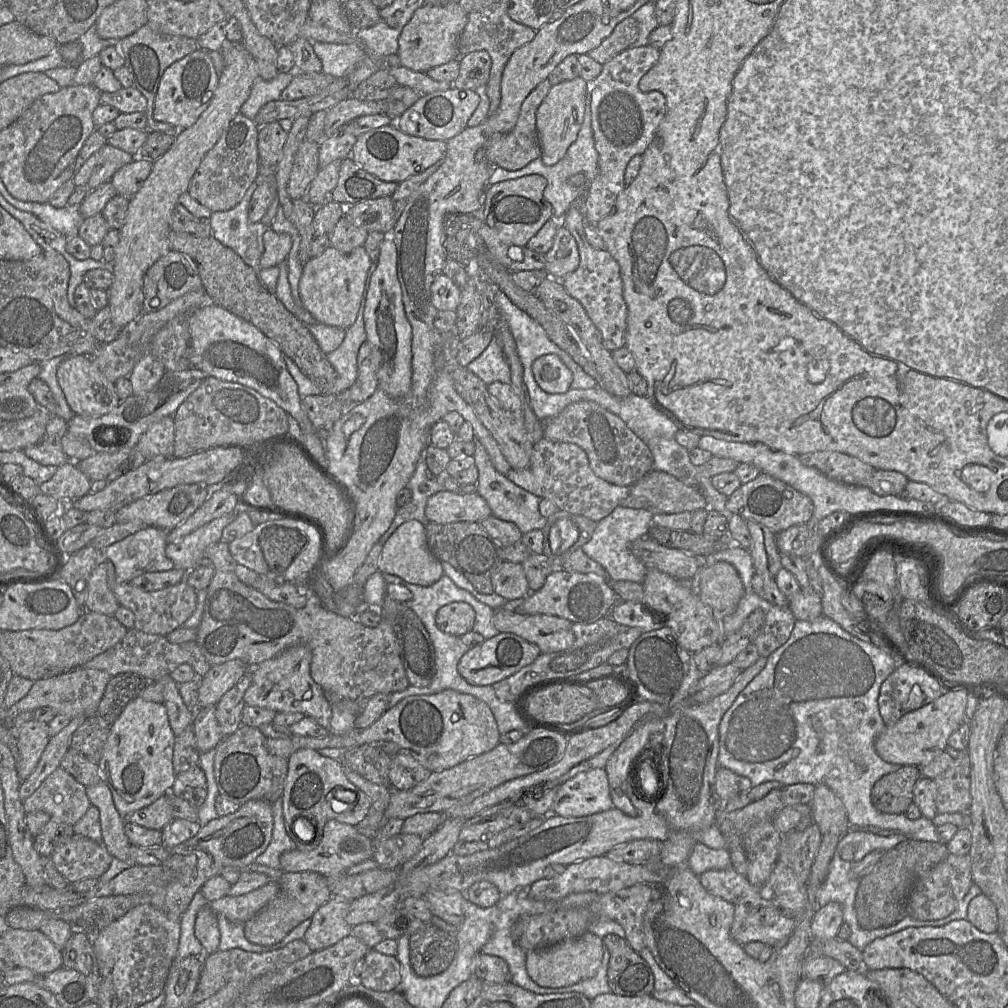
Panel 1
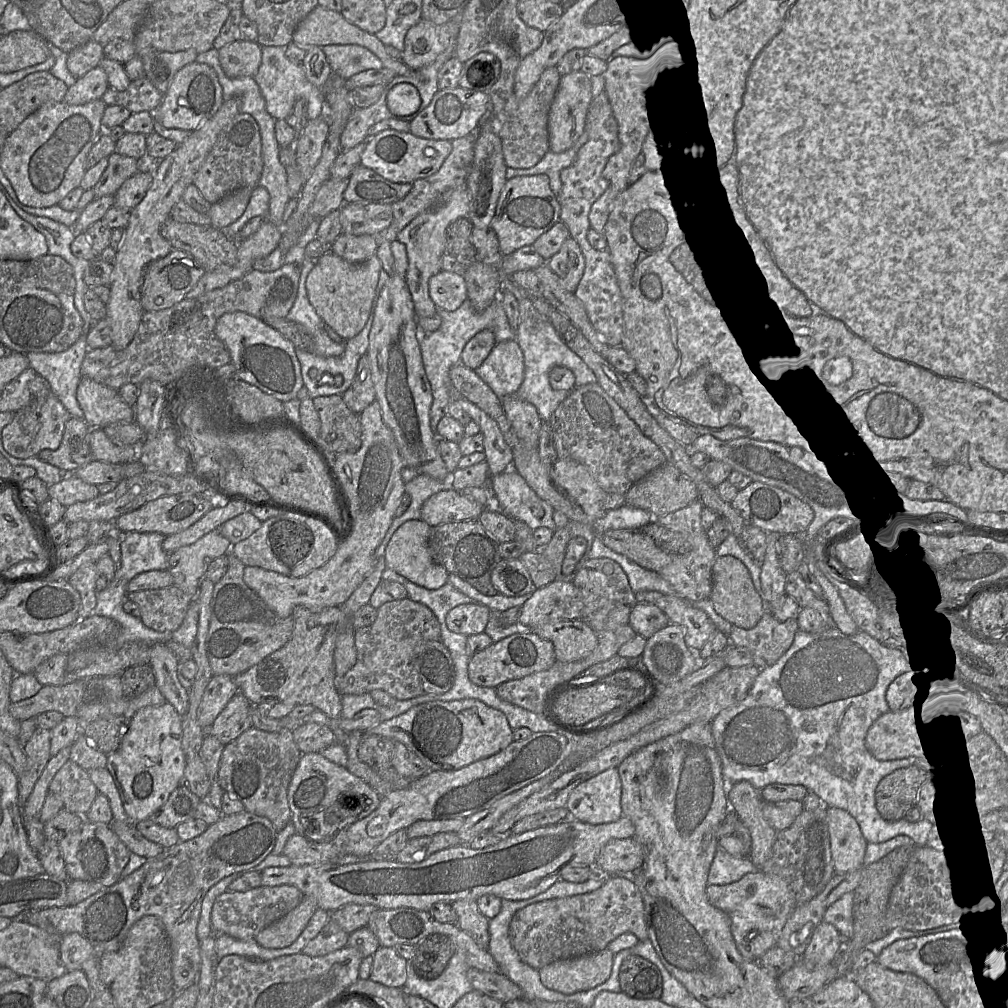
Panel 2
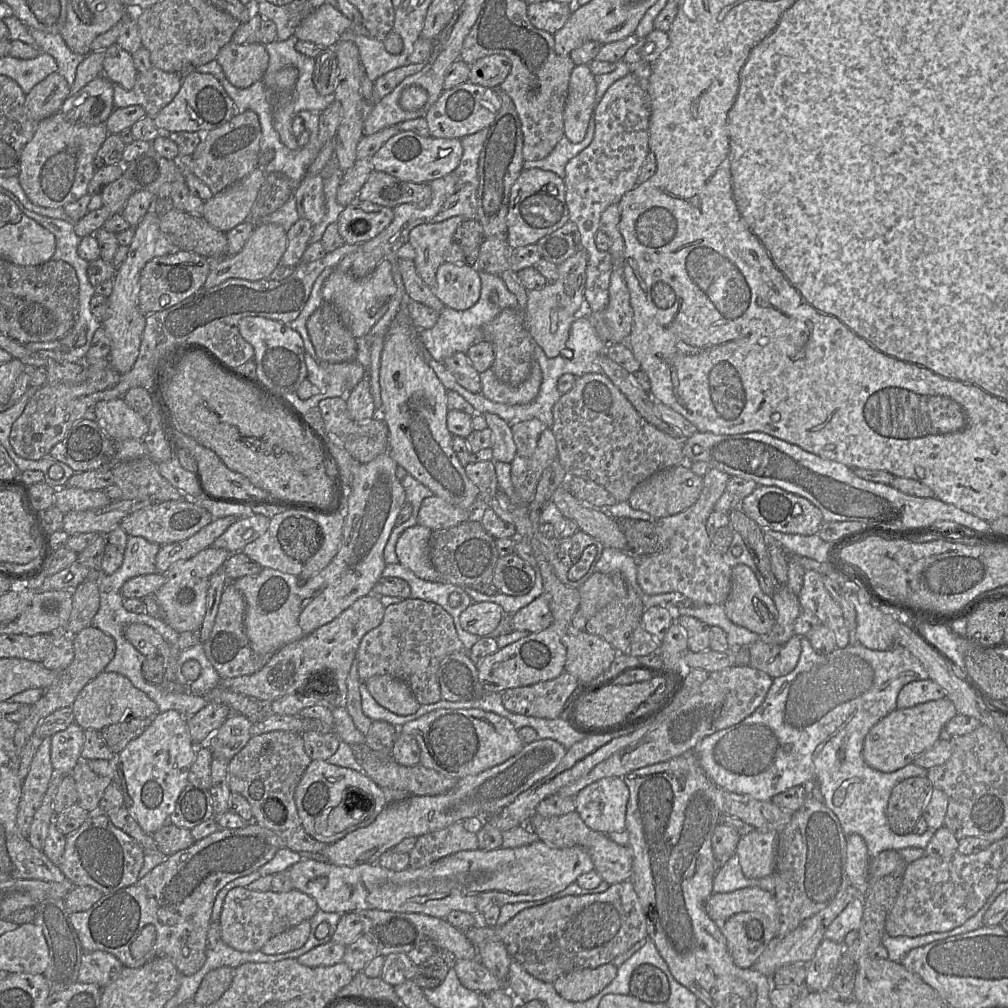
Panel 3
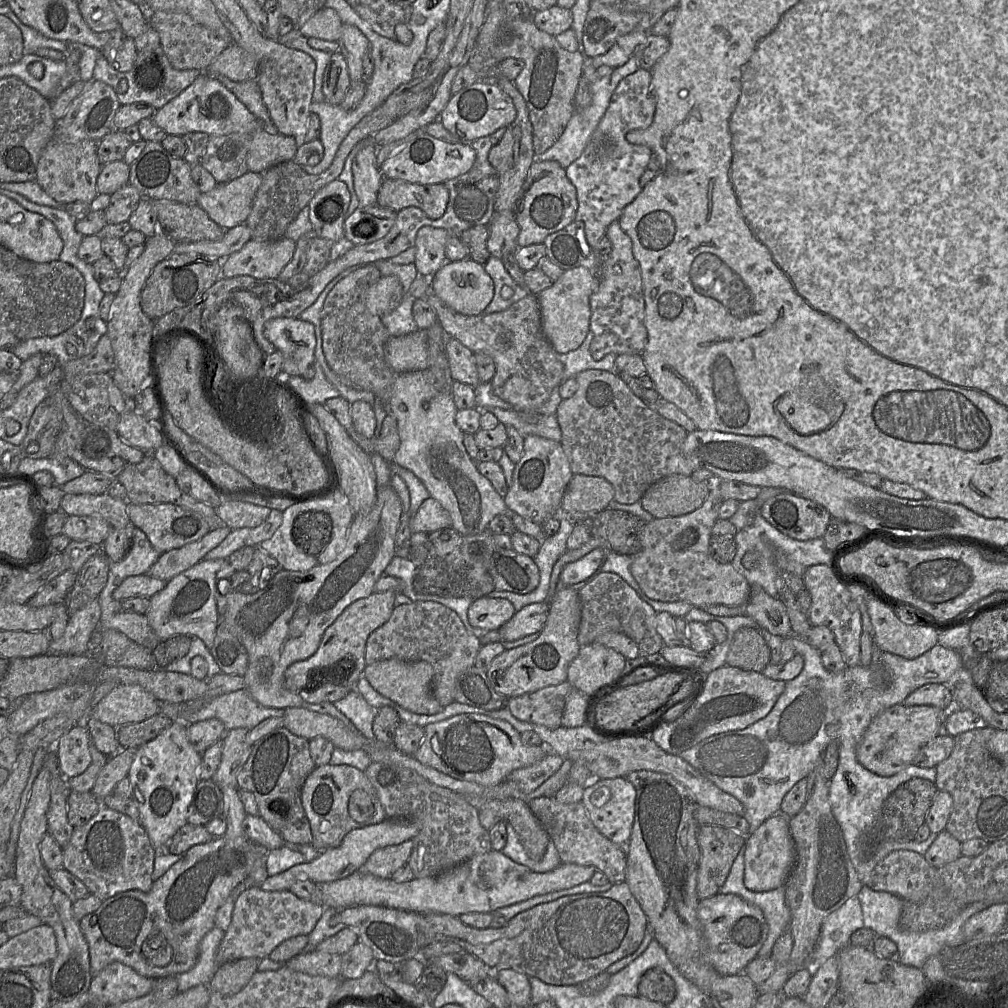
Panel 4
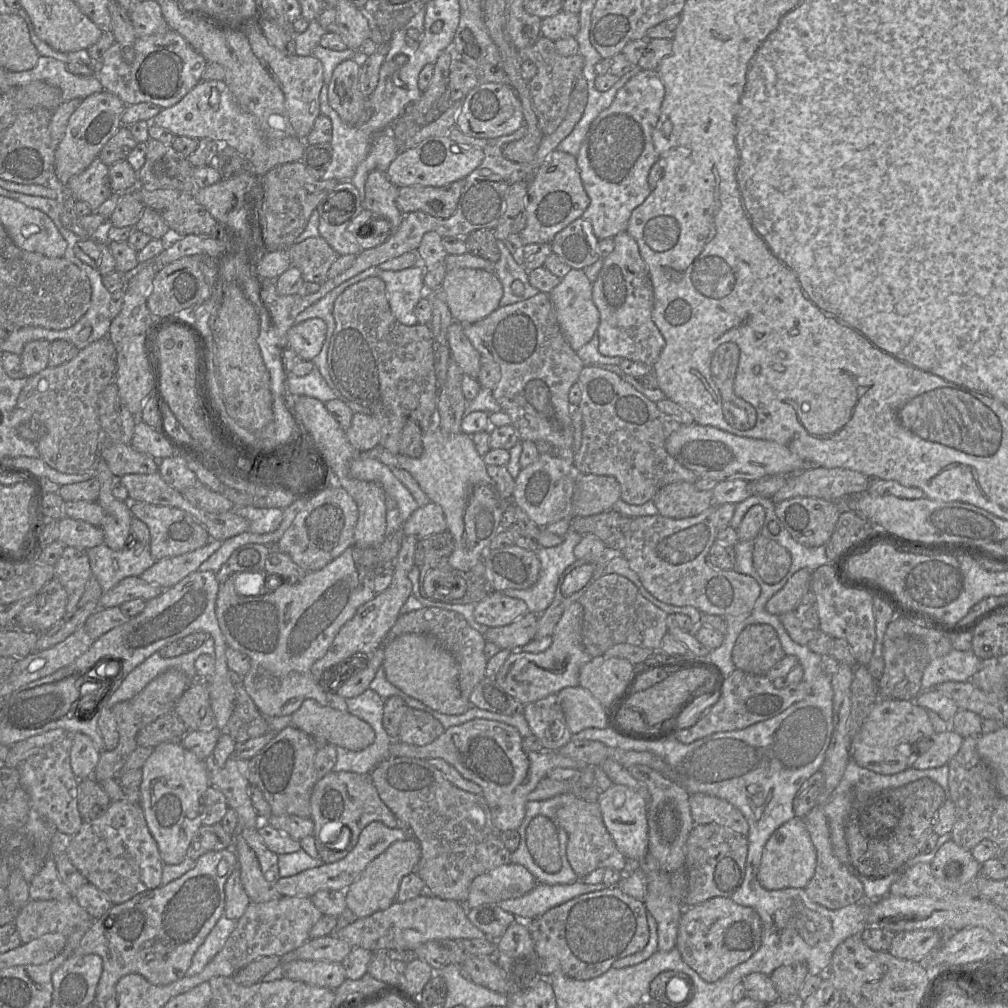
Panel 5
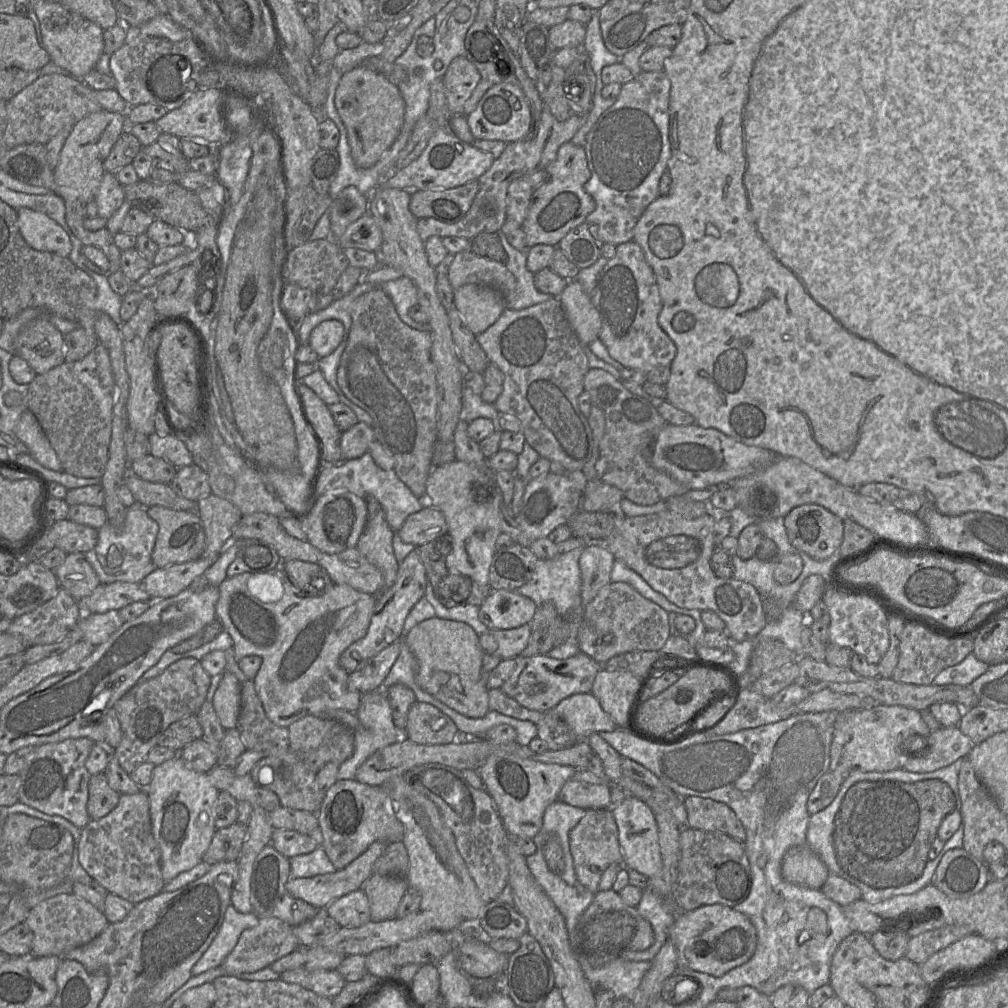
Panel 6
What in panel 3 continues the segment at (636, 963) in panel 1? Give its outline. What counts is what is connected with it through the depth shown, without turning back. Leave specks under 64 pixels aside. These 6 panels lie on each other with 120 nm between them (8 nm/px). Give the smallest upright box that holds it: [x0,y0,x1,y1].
[630,964,670,1003]

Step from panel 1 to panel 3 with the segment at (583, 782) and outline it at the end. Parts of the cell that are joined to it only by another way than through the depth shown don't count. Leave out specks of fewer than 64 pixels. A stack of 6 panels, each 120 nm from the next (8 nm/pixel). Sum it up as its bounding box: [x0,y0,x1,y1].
[574,777,629,834]

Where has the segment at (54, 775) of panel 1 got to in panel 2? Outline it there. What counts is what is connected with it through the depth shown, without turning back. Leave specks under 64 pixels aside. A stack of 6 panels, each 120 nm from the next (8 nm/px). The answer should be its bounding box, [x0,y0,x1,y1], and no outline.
[49,760,99,815]

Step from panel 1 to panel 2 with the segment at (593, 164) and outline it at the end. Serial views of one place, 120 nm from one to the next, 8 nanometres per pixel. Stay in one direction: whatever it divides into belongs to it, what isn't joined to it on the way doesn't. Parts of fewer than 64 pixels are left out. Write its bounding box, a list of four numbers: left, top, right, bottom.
[506,130,589,200]

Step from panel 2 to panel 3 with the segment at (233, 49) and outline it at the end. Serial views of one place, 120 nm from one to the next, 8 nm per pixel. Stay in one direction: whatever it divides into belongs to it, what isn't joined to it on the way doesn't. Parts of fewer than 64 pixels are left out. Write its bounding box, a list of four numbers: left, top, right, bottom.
[216,43,269,89]

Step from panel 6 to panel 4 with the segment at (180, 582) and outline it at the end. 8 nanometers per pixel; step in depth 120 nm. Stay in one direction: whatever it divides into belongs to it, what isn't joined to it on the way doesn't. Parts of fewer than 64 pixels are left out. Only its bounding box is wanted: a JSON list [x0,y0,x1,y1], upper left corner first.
[147,526,230,582]

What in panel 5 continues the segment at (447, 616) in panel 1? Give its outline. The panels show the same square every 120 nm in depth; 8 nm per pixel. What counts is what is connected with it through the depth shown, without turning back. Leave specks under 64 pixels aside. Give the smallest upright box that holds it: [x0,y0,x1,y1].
[473,591,527,628]

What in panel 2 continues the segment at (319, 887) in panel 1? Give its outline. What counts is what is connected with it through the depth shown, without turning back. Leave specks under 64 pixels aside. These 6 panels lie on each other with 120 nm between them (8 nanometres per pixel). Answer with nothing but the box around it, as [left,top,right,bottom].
[254,896,317,948]

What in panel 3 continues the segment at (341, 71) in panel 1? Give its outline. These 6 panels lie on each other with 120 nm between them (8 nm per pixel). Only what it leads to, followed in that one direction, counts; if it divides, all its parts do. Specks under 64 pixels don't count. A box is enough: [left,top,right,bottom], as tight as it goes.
[340,21,424,82]

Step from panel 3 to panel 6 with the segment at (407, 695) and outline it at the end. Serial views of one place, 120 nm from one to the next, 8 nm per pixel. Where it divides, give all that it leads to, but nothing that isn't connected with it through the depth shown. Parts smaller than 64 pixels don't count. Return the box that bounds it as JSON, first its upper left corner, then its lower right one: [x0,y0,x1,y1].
[403,617,489,718]

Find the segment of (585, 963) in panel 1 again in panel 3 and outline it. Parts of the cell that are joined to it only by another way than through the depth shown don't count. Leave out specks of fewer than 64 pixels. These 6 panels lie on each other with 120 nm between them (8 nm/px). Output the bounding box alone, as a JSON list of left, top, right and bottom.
[553,963,617,1001]

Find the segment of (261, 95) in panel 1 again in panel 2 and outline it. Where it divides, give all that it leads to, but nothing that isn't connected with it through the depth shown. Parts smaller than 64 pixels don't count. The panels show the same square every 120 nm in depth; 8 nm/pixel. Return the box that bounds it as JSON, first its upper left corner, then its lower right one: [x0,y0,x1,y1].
[253,47,326,120]

